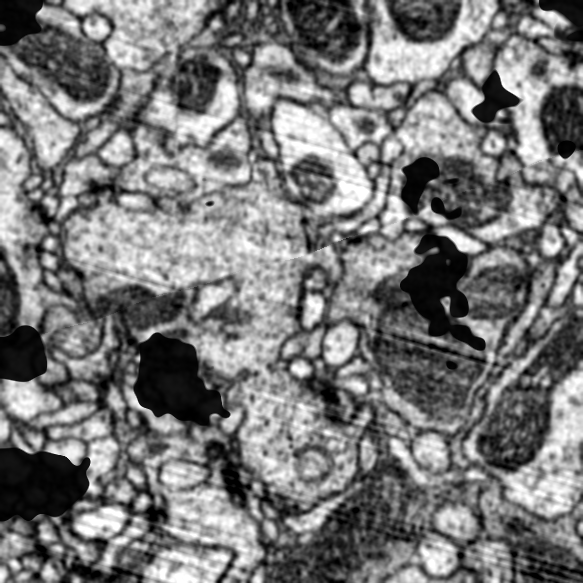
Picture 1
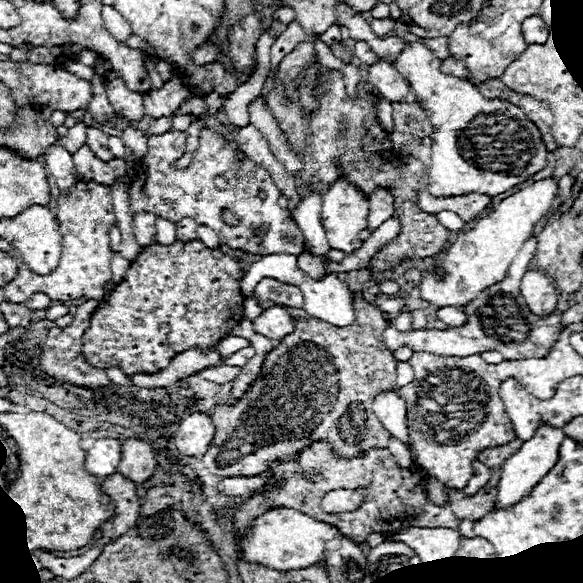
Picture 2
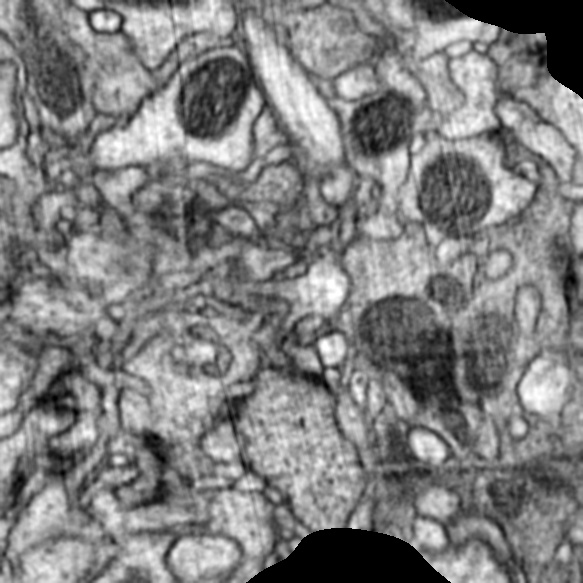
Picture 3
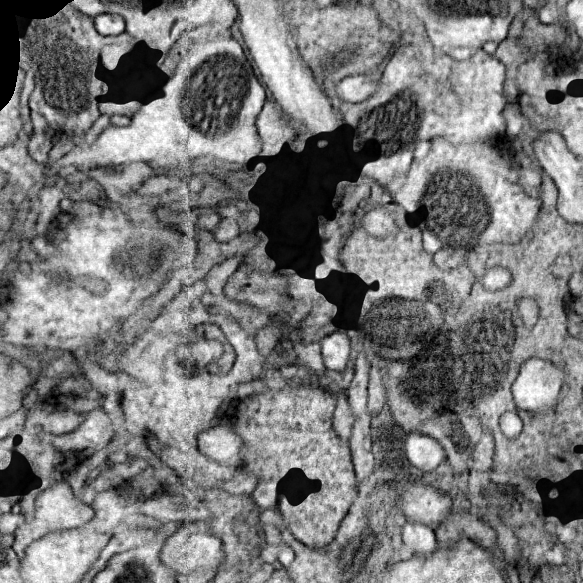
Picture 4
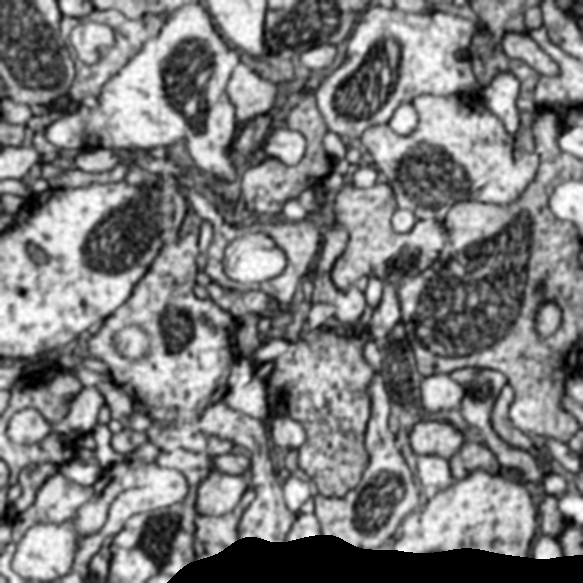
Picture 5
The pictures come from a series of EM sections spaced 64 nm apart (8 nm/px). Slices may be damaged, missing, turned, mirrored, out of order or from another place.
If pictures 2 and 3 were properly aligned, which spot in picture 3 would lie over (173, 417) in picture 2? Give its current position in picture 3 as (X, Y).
(406, 462)

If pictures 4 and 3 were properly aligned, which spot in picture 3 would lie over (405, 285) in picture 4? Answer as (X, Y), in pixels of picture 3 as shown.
(407, 284)

